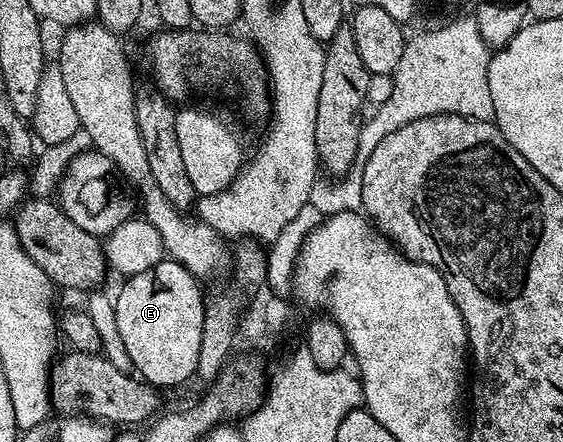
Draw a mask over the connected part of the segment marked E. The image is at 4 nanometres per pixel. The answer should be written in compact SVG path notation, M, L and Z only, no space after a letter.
M171 258L159 260L150 270L142 270L142 274L134 274L123 281L120 293L115 293L116 313L118 314L118 334L122 334L122 342L126 346L126 354L130 354L130 362L135 375L144 383L154 388L167 390L175 384L184 384L196 376L198 366L198 350L202 347L202 322L206 299L200 293L201 281Z

